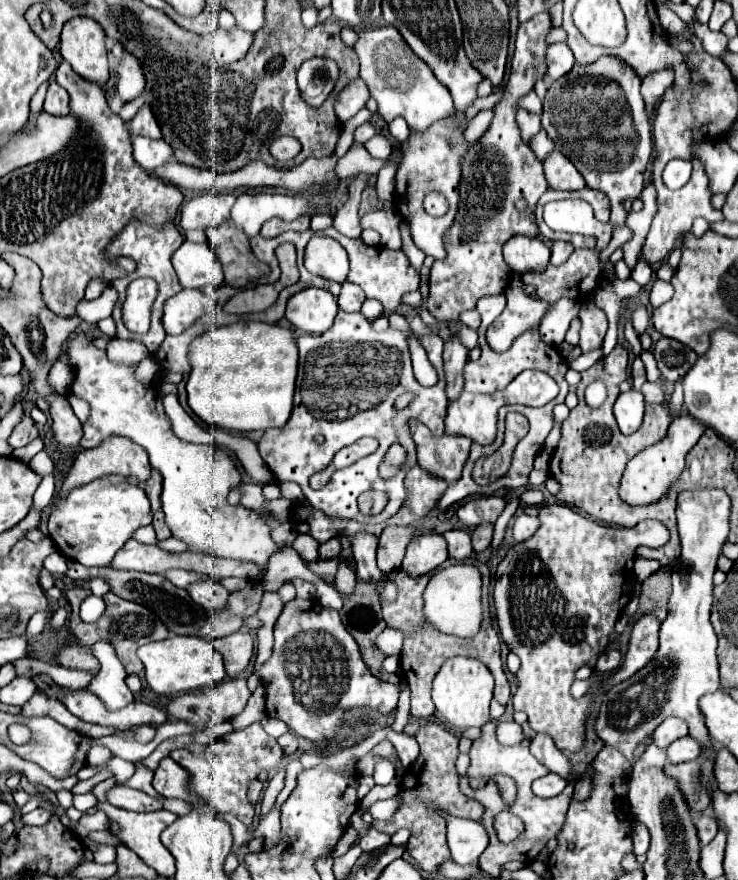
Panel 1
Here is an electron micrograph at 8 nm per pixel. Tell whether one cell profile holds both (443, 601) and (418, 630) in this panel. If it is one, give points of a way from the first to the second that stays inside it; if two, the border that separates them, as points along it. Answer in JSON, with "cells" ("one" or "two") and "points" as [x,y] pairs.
{"cells":"two","points":[[435,572],[434,577],[429,580],[424,591],[424,619],[433,627],[433,630],[464,638]]}

